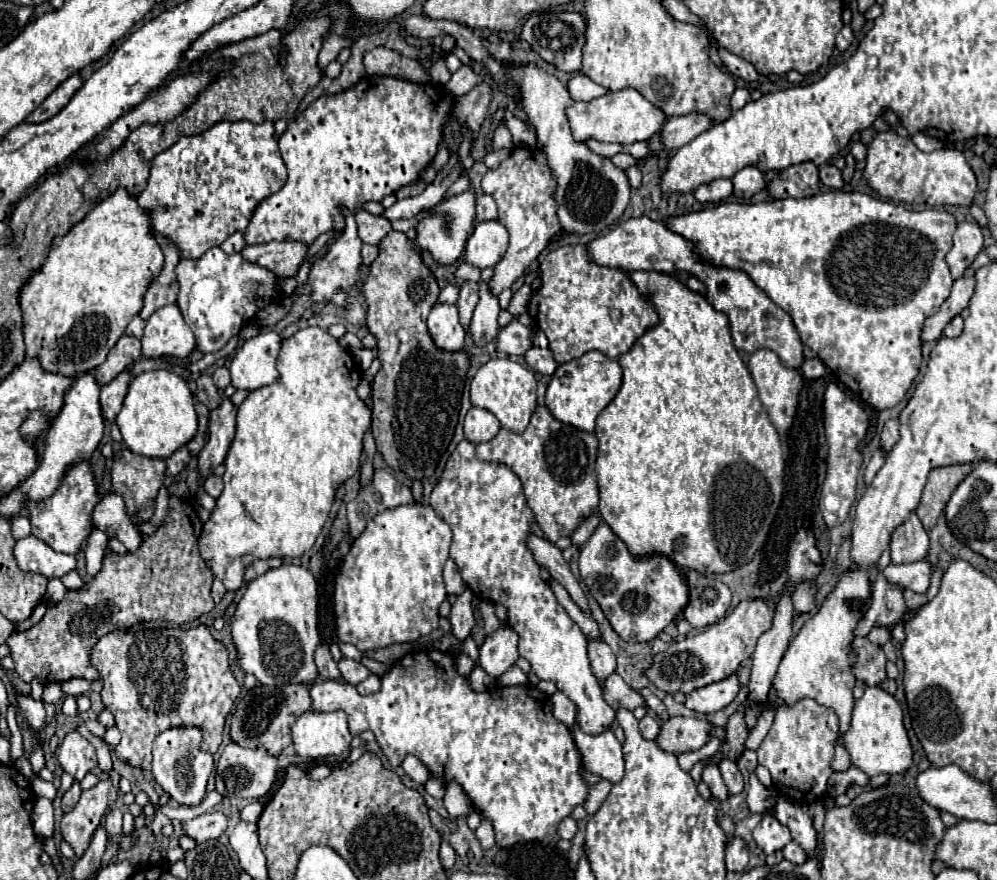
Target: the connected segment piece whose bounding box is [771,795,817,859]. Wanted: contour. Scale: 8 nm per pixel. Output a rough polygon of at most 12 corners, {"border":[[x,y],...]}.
{"border":[[777,795],[771,813],[813,859],[817,831],[807,805]]}

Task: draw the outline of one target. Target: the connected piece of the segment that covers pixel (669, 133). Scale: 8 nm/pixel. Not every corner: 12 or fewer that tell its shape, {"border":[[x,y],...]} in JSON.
{"border":[[707,115],[669,117],[661,137],[665,151],[687,145],[713,125]]}

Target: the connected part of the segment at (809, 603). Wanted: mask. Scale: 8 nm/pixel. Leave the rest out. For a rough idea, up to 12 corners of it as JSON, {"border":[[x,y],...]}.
{"border":[[799,583],[793,593],[795,613],[807,613],[815,607],[815,585]]}

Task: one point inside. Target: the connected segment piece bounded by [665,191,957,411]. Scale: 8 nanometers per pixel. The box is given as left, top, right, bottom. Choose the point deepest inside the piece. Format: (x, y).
(858, 275)

